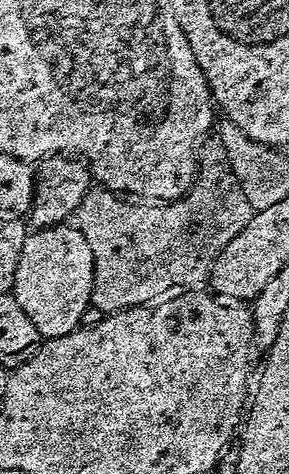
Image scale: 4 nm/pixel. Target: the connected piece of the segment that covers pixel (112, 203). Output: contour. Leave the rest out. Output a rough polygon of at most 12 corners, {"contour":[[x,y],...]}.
{"contour":[[216,138],[179,200],[93,187],[74,213],[91,307],[199,289],[246,226]]}

